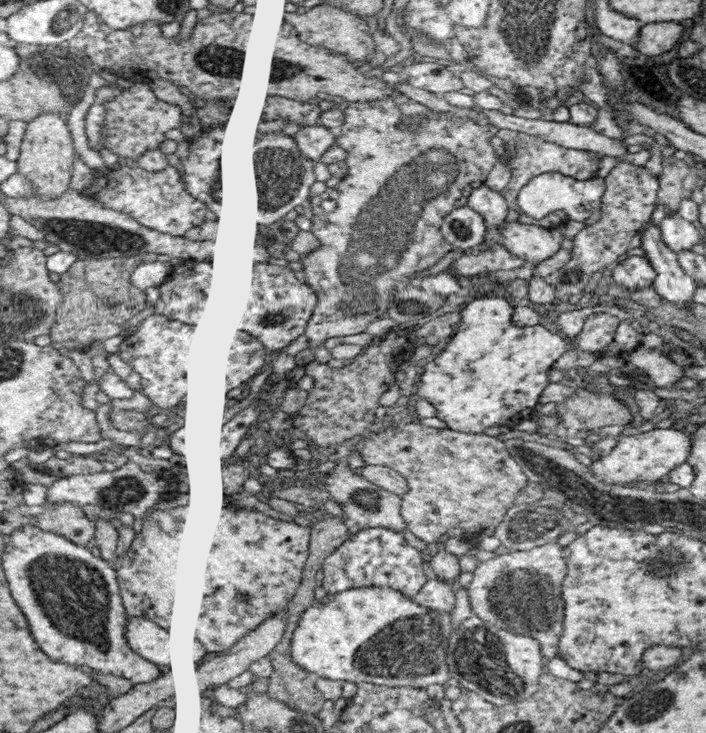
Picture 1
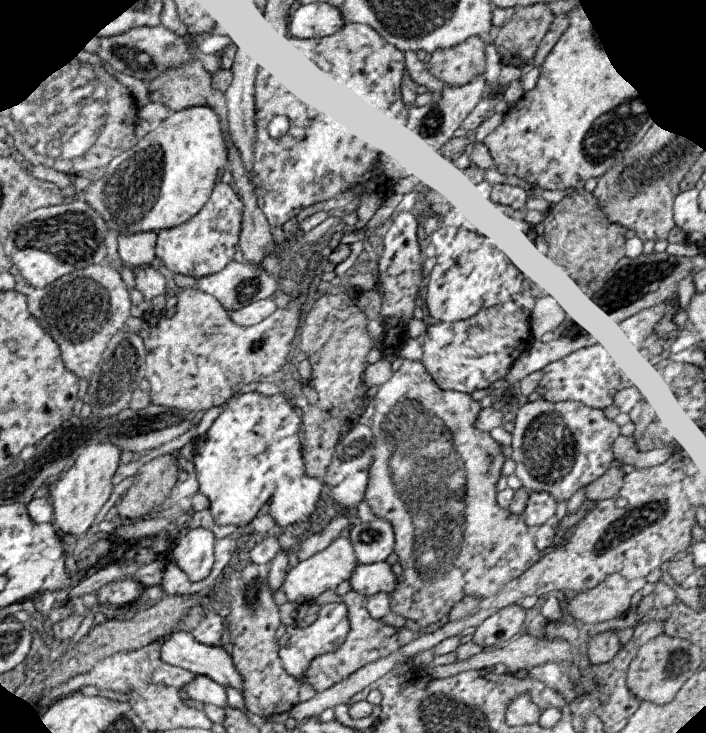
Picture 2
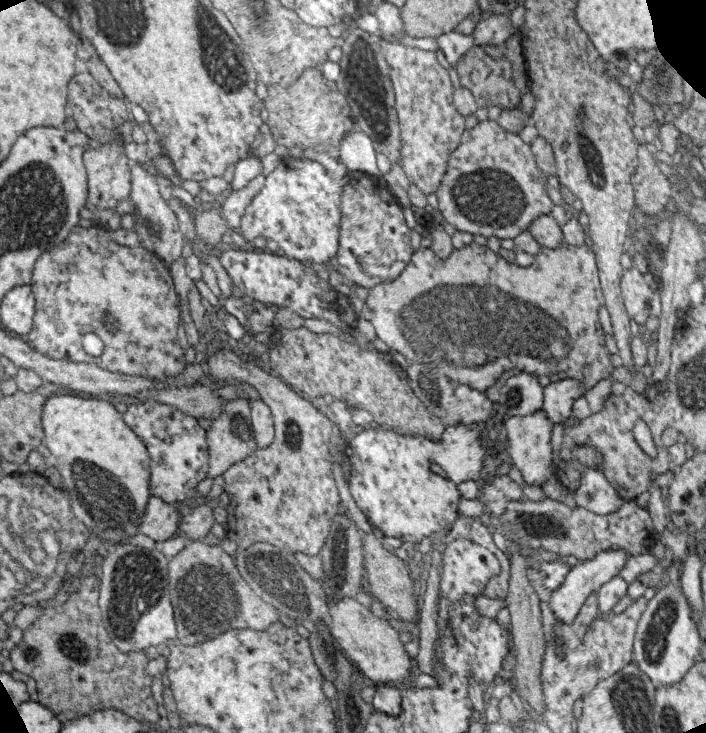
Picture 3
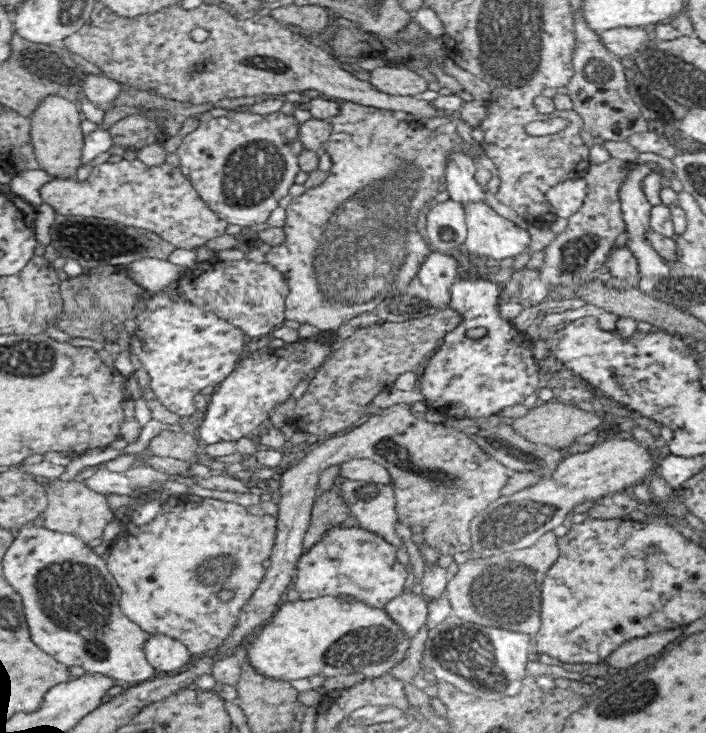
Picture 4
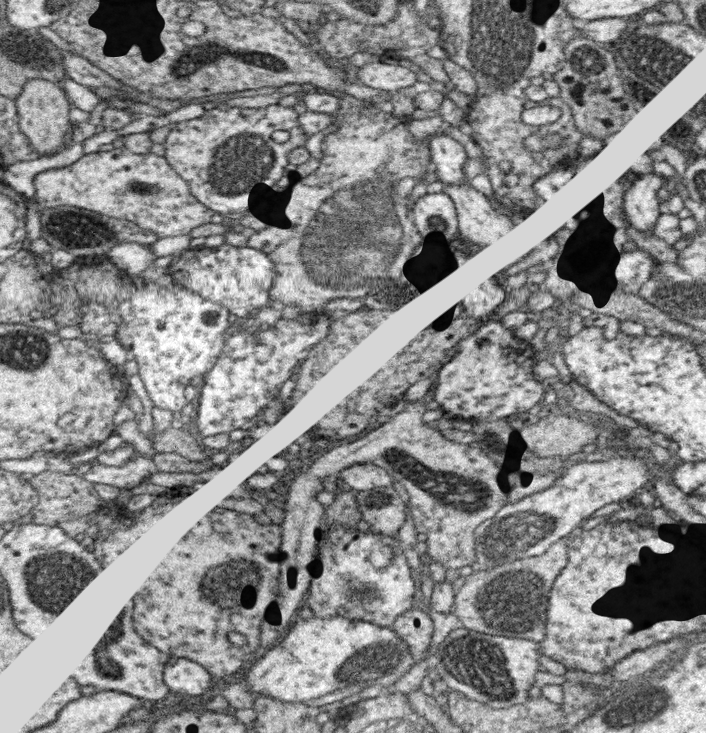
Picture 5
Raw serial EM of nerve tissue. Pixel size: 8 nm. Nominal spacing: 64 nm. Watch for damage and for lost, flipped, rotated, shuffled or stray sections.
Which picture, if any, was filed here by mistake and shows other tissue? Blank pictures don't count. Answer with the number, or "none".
none

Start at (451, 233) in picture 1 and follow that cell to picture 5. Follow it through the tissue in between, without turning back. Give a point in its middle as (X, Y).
(433, 217)

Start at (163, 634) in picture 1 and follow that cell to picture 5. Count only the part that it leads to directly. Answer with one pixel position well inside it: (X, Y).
(182, 676)

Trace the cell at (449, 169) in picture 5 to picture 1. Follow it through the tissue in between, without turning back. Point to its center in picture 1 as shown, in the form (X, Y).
(488, 203)

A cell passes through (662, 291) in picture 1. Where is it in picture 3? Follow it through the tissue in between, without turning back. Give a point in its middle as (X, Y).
(585, 577)

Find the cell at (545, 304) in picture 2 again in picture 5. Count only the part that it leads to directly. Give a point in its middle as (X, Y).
(132, 258)

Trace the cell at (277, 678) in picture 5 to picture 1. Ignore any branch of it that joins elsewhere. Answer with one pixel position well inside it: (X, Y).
(376, 636)

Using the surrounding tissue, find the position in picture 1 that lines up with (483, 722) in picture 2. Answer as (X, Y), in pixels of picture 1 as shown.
(504, 19)

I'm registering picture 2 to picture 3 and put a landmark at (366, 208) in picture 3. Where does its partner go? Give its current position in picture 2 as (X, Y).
(500, 336)

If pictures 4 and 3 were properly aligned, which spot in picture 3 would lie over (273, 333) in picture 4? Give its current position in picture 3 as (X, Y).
(351, 280)

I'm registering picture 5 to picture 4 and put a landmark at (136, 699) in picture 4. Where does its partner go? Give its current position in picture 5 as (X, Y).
(155, 719)

